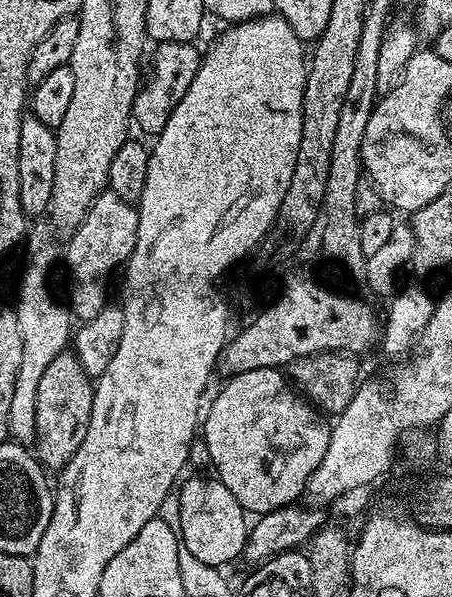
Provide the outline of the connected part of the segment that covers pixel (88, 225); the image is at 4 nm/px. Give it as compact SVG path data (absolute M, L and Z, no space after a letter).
M107 189L100 192L90 205L85 219L67 240L68 252L62 259L68 262L68 271L72 274L72 288L66 296L70 310L77 320L92 319L103 311L108 298L108 274L116 266L127 264L134 253L138 241L139 210L133 204L122 201L114 192Z

